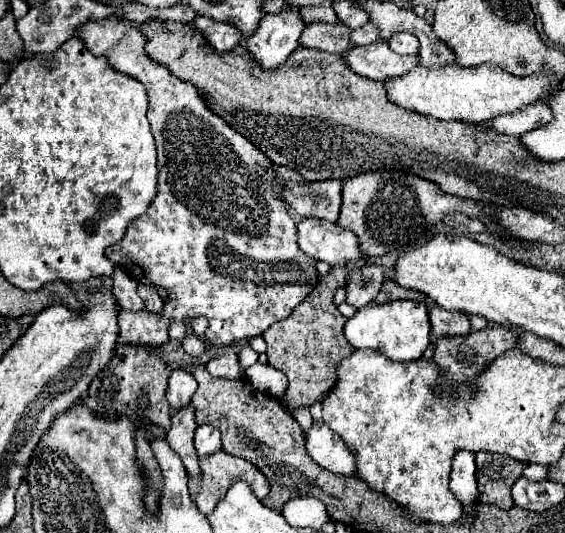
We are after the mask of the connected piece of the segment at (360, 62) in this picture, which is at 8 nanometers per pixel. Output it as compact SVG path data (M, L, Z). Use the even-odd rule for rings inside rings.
M385 41L355 47L351 55L345 55L345 61L359 75L375 79L375 81L385 81L389 77L407 75L413 67L421 63L419 55L403 57L403 55L393 53Z

